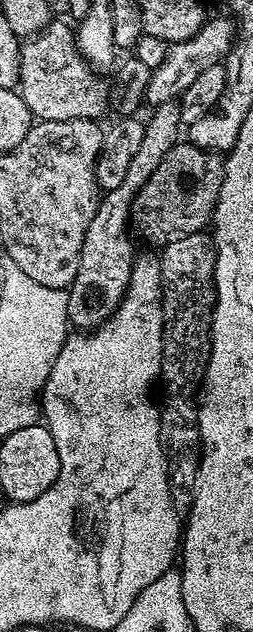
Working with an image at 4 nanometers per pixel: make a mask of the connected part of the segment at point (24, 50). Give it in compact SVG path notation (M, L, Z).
M50 21L48 26L20 43L17 86L21 99L34 119L42 122L76 118L101 120L105 110L110 109L109 83L104 77L93 75L96 73L77 51L74 27L65 22Z

